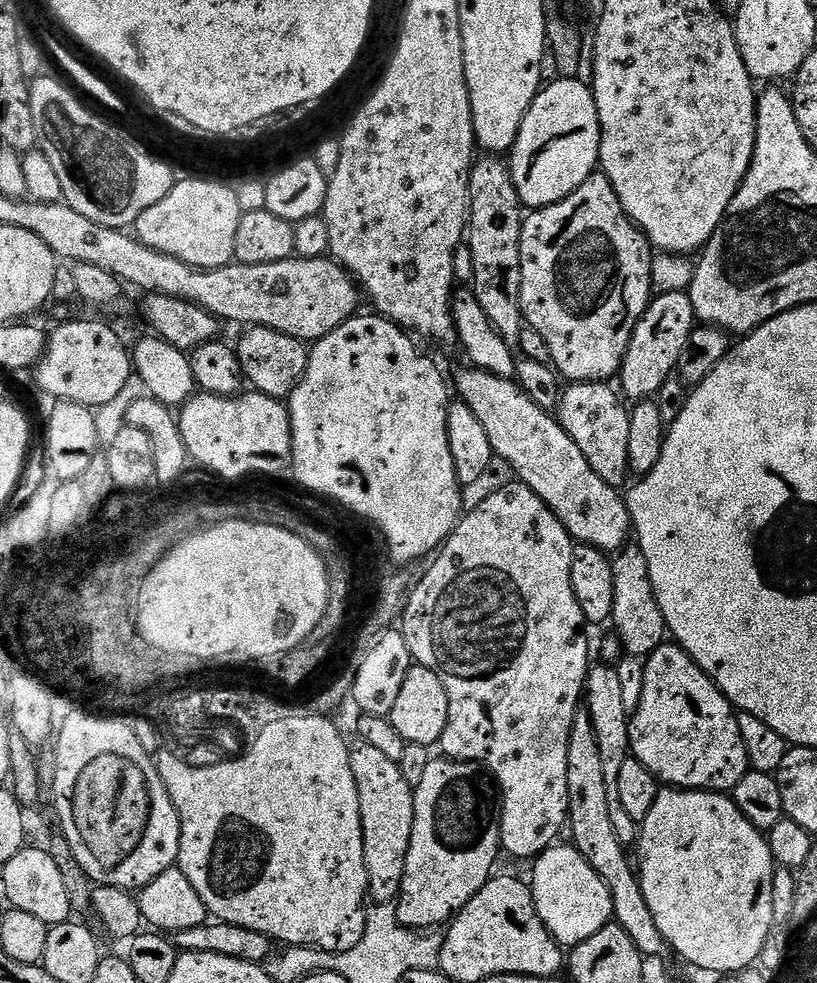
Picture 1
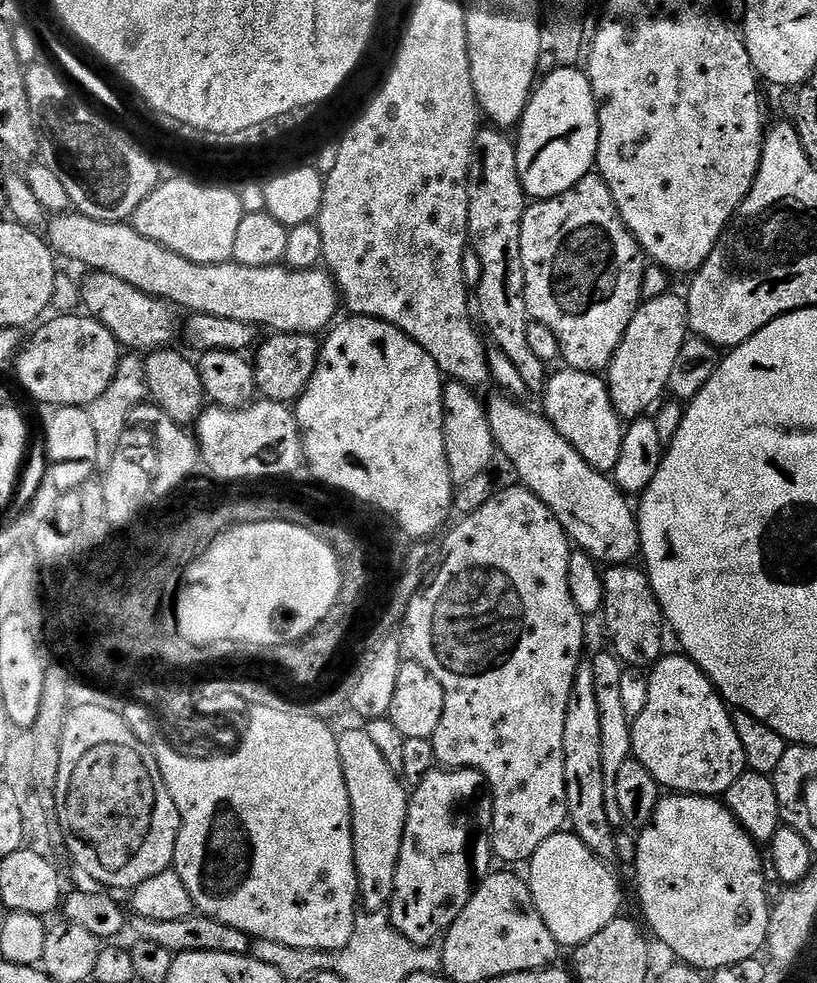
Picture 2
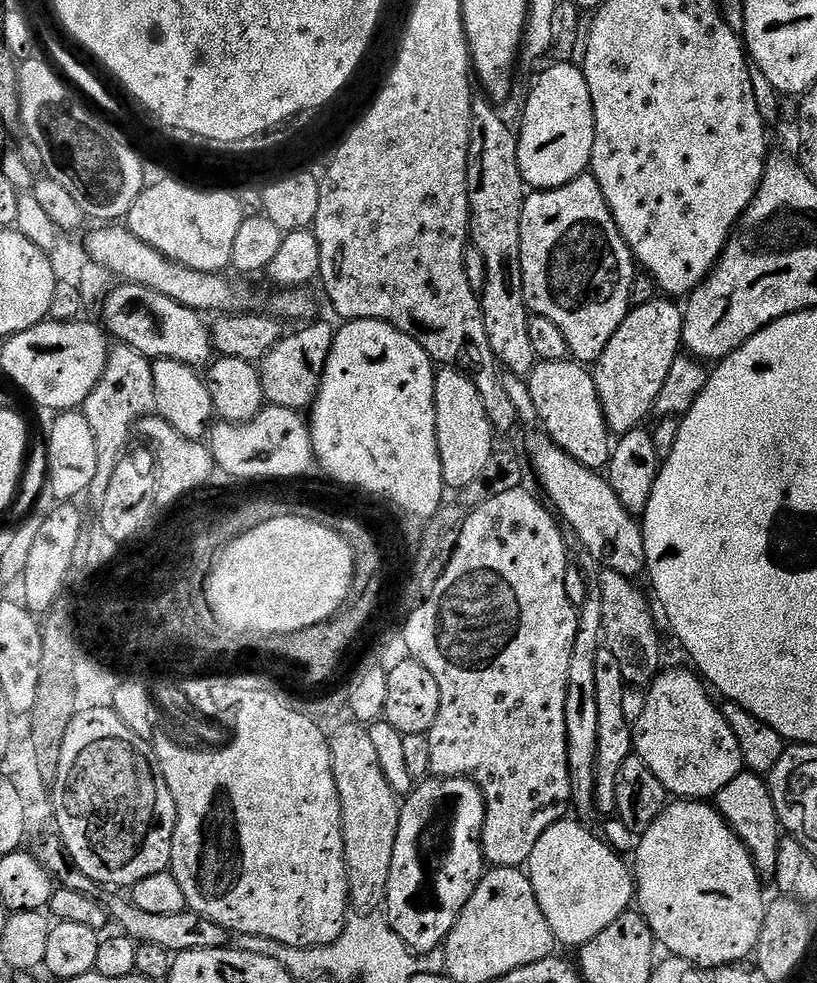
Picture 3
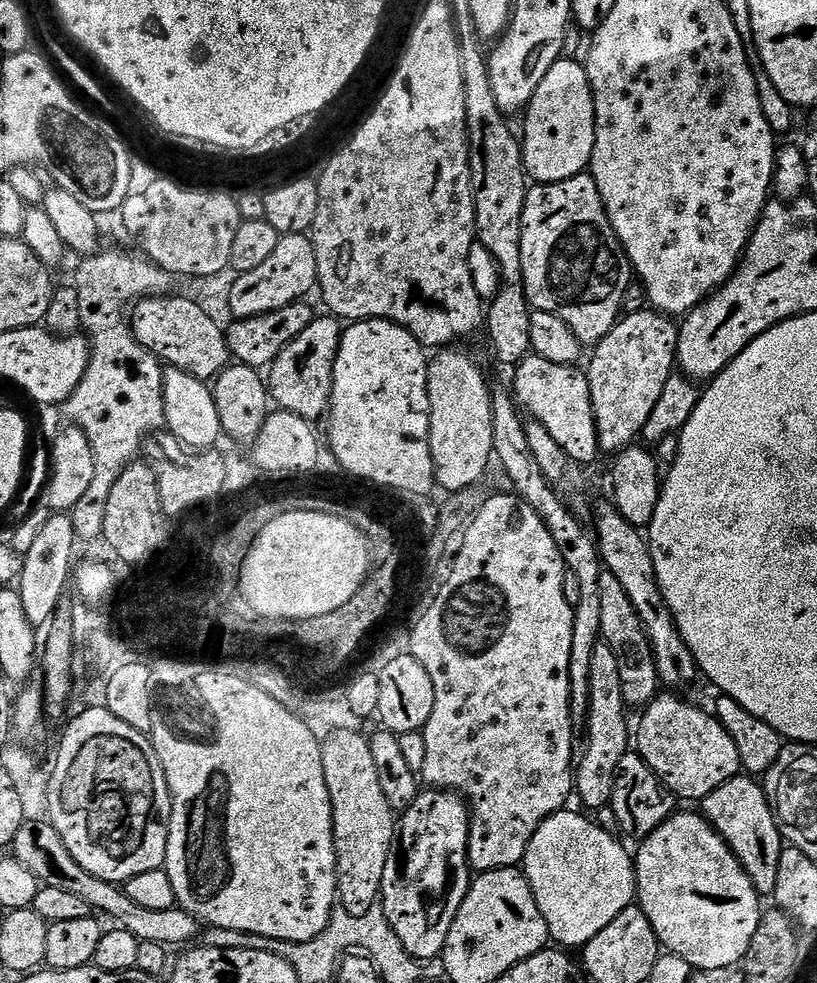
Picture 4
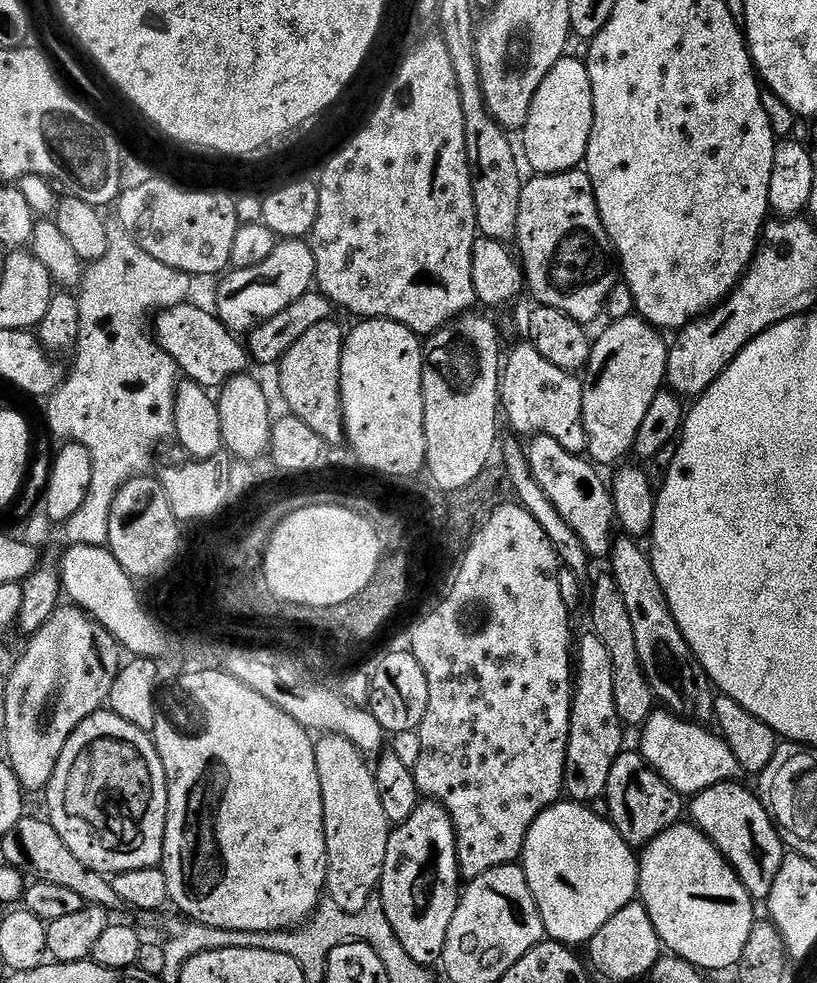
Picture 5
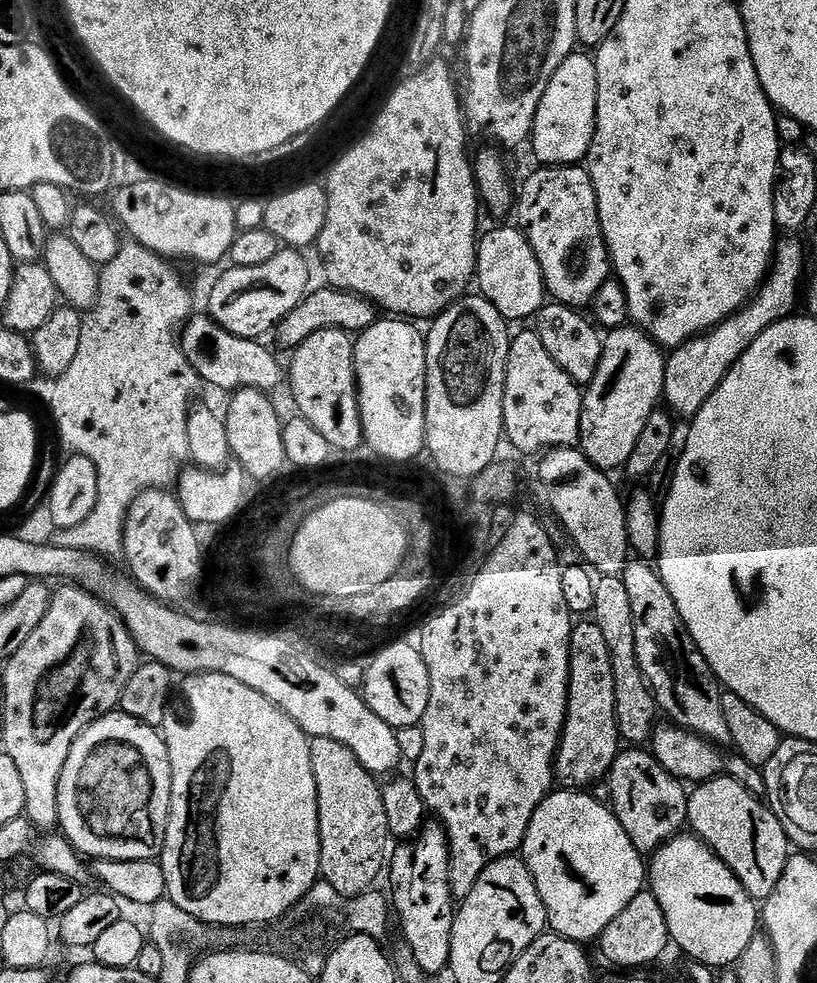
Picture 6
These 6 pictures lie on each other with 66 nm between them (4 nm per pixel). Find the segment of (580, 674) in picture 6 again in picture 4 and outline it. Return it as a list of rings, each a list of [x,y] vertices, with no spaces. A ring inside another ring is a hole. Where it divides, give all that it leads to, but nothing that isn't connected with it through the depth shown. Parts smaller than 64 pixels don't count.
[[[601,642],[596,645],[590,658],[590,706],[588,707],[588,745],[584,748],[584,757],[579,757],[578,767],[574,772],[574,792],[588,808],[607,809],[612,803],[612,791],[616,781],[618,762],[630,751],[630,732],[628,736],[628,716],[626,713],[624,695],[622,694],[622,678],[618,675],[618,658],[614,658],[614,650]]]

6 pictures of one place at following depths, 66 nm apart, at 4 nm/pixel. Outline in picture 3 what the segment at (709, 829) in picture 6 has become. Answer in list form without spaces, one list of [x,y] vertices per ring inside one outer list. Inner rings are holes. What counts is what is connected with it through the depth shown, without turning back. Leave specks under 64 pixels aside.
[[[743,771],[714,797],[714,807],[723,816],[725,822],[732,827],[736,837],[744,843],[756,870],[761,877],[772,878],[776,875],[778,866],[778,846],[782,839],[780,819],[774,810],[774,802],[768,793],[765,777],[757,776],[755,772]]]

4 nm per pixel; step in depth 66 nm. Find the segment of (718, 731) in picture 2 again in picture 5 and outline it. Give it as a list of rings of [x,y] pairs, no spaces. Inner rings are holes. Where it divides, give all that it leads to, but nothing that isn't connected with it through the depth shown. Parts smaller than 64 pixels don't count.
[[[656,710],[653,711],[651,720],[643,725],[640,734],[638,751],[644,761],[685,798],[695,798],[699,792],[705,792],[716,784],[735,781],[736,775],[741,775],[741,766],[723,736],[703,723]]]

